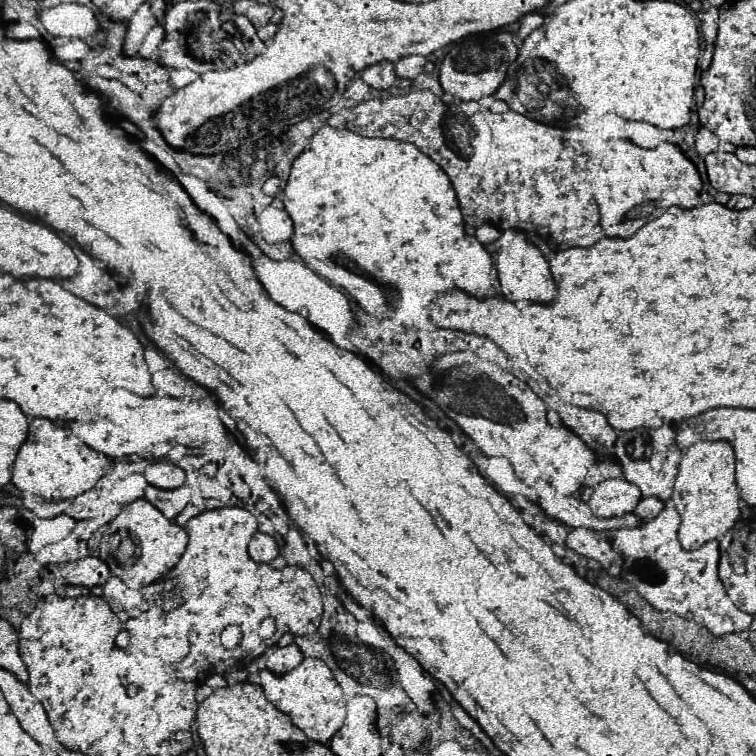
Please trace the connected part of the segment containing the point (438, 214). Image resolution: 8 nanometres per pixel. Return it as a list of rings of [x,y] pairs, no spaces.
[[[323,126],[303,150],[287,180],[287,214],[295,224],[291,244],[295,252],[323,280],[341,288],[369,316],[377,320],[393,318],[385,300],[385,290],[393,288],[401,296],[401,306],[413,306],[413,330],[427,320],[427,308],[439,296],[465,290],[471,296],[487,296],[491,288],[491,258],[487,250],[465,234],[463,216],[445,172],[411,144],[387,138],[361,138],[349,130]]]

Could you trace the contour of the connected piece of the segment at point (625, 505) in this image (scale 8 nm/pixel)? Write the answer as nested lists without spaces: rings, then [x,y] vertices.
[[[609,478],[593,490],[587,504],[595,516],[609,518],[609,516],[623,516],[627,512],[633,512],[639,498],[641,492],[637,486],[629,484],[623,478]]]

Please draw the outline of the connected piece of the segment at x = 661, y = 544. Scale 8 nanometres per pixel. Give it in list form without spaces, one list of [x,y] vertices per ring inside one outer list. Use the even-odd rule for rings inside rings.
[[[667,504],[659,516],[639,524],[639,528],[619,528],[613,538],[613,550],[621,556],[621,578],[629,582],[641,598],[645,598],[655,610],[667,614],[679,614],[697,622],[713,636],[729,636],[743,632],[753,622],[753,616],[737,610],[717,576],[717,542],[705,542],[697,550],[683,550],[677,542],[679,514]]]

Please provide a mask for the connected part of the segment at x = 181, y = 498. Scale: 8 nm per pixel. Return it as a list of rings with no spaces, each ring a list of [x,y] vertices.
[[[149,486],[145,490],[145,498],[169,520],[173,520],[189,502],[191,502],[191,490],[185,486],[175,490],[161,490],[157,486]]]

